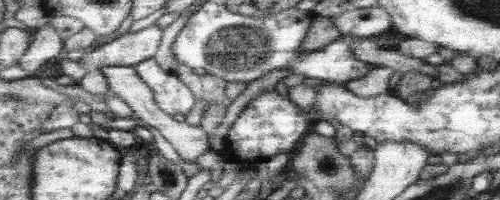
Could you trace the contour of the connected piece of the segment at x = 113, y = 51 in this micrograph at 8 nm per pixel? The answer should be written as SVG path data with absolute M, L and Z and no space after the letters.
M150 25L140 31L127 33L105 43L103 46L84 54L78 61L87 71L102 66L135 67L145 60L153 59L161 46L163 28Z

